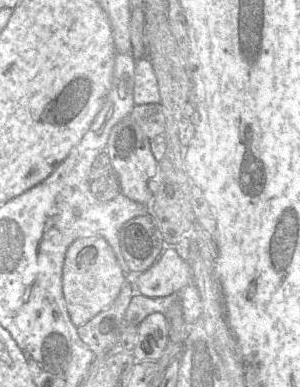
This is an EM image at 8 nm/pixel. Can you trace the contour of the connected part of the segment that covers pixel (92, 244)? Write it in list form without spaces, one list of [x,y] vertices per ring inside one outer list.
[[[81,237],[68,247],[62,271],[62,290],[71,322],[79,327],[106,309],[118,296],[125,274],[102,237]]]

